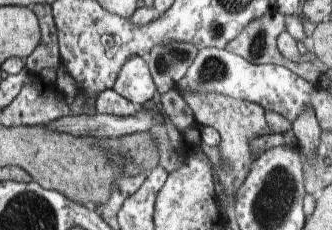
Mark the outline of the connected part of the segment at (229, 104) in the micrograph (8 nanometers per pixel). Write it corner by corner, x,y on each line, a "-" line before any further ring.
181,90
180,95
191,108
196,122
202,127
210,126
215,128
220,134
219,152
221,152
221,166
216,168
219,184
223,186
223,194
233,198
239,186
243,184
244,178
251,170
253,162
253,152
249,142
255,136
265,136
271,134
271,128
265,121
265,109
257,103
231,98
213,92
191,92
191,90

